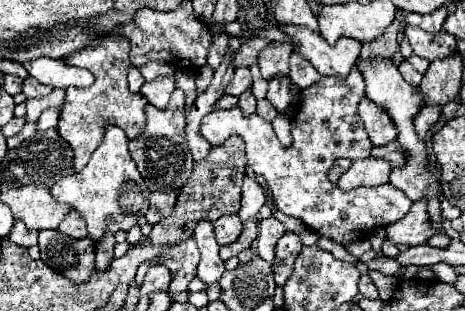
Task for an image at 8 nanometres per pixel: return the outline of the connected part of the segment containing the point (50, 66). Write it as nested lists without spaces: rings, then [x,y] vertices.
[[[38,58],[34,62],[22,64],[30,76],[34,76],[38,82],[50,84],[54,88],[86,88],[94,82],[94,76],[86,68],[70,66],[64,60],[52,60],[52,58]]]

